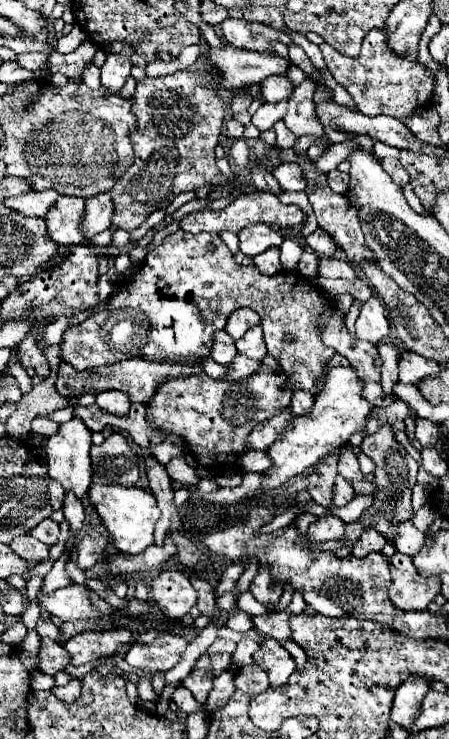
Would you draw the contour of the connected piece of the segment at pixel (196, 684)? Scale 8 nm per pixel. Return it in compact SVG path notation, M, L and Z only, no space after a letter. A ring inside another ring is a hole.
M201 656L199 660L197 660L197 664L195 664L195 670L183 680L183 686L187 686L191 692L193 692L193 696L195 696L195 700L197 702L201 702L201 704L205 704L205 700L207 700L207 694L209 694L209 690L211 690L211 686L213 686L213 680L205 674L207 670L209 670L209 656Z

